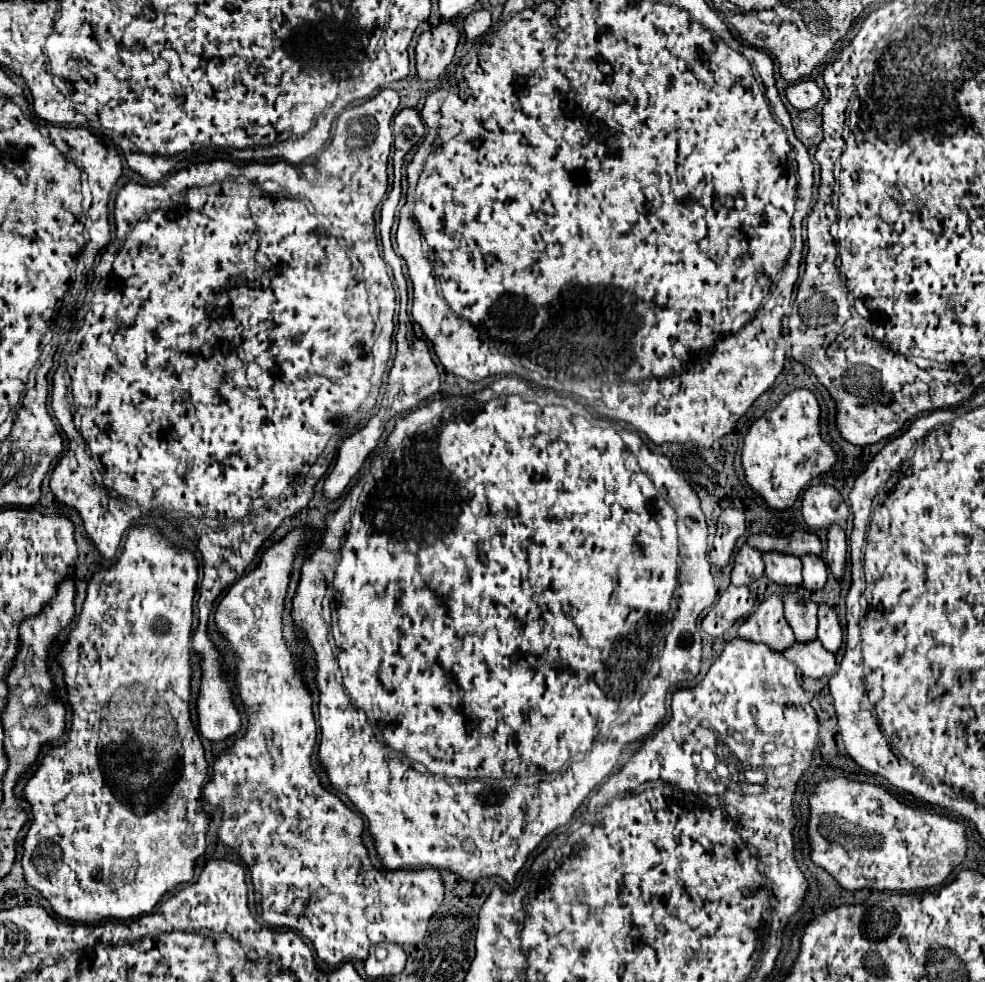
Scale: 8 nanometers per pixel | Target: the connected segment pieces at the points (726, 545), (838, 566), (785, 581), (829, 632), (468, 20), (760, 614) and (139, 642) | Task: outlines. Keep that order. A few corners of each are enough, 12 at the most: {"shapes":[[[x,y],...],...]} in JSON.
{"shapes":[[[737,509],[719,515],[709,551],[711,563],[725,567],[745,533],[745,515]],[[833,525],[827,533],[829,569],[837,581],[847,569],[845,531]],[[763,553],[765,575],[775,585],[801,587],[801,559]],[[819,605],[817,637],[837,653],[843,643],[839,617],[829,605]],[[475,11],[463,21],[467,39],[477,39],[491,27],[489,11]],[[765,599],[739,627],[739,637],[771,645],[795,645],[783,617],[783,601]],[[153,527],[59,653],[25,879],[151,913],[209,825],[197,561]]]}

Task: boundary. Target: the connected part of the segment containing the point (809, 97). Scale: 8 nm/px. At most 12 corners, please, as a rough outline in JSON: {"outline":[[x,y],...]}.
{"outline":[[801,81],[785,89],[795,109],[819,105],[823,91],[815,81]]}

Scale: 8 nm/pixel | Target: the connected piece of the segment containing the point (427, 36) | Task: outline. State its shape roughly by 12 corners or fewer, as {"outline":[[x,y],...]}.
{"outline":[[425,31],[415,47],[419,79],[437,79],[453,61],[459,31]]}

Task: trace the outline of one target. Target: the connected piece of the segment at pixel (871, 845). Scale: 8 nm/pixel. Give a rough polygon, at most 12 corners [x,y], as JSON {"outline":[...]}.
{"outline":[[821,781],[811,861],[843,889],[943,885],[963,823]]}

